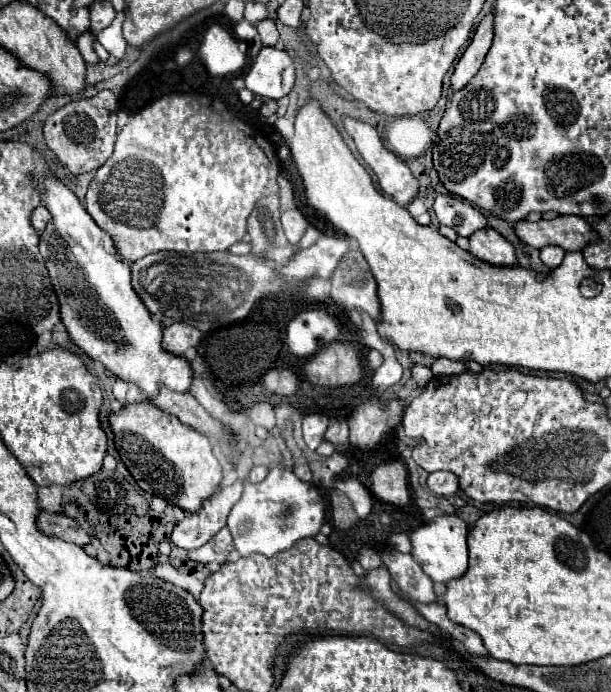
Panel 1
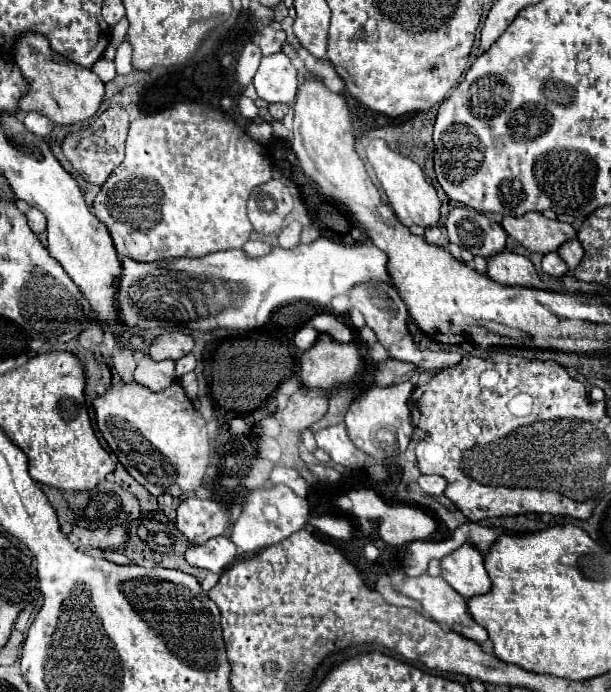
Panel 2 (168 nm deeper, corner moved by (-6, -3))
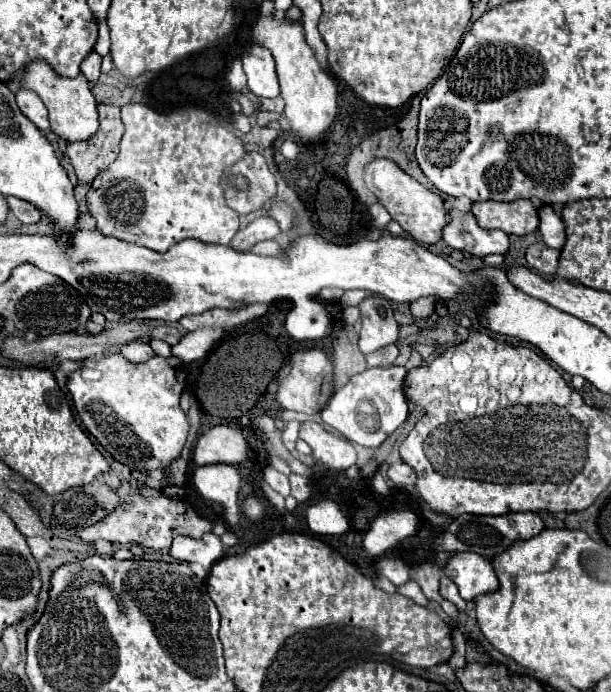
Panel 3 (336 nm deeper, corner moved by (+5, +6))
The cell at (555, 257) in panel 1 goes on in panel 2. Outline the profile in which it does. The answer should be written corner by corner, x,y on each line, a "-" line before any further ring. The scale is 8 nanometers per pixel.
547,253
543,257
543,271
553,277
563,277
567,273
565,261
559,257
559,253

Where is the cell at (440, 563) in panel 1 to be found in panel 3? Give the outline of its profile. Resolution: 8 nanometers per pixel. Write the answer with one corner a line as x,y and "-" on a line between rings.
472,552
454,554
448,560
444,572
454,580
460,596
466,602
472,602
480,594
490,594
498,590
498,578
492,570
492,562
484,556

